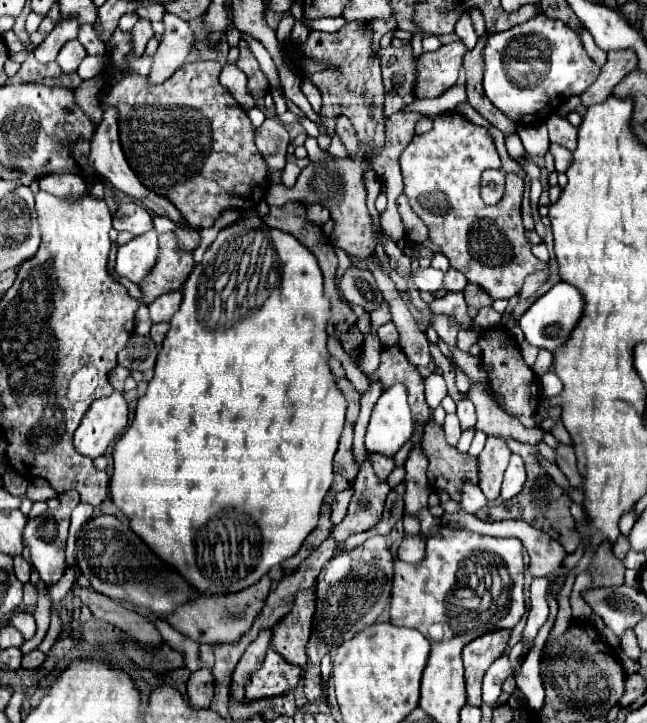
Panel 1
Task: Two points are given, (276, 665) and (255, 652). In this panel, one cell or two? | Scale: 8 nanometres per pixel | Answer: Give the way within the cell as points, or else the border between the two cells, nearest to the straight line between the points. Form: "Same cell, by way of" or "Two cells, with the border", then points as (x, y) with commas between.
Two cells, with the border (245, 699), (246, 682), (248, 682), (254, 672), (259, 670), (268, 648), (271, 647)

